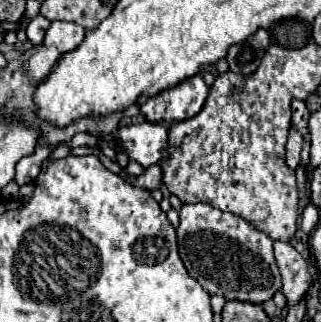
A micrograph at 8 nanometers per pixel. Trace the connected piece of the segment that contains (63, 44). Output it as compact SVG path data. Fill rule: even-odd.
M51 22L43 44L45 46L55 46L61 54L75 50L85 38L85 30L79 24L73 22Z

